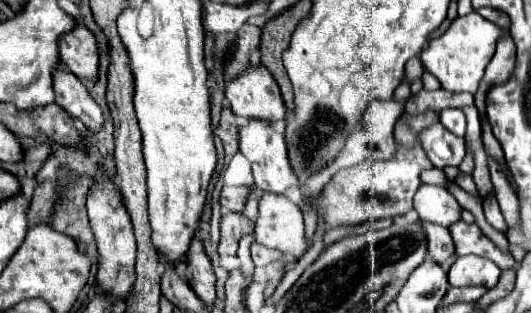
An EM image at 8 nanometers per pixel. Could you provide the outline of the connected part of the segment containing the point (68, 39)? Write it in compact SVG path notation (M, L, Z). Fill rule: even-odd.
M76 23L72 31L60 37L60 61L82 81L98 77L98 47L94 35L84 23Z

